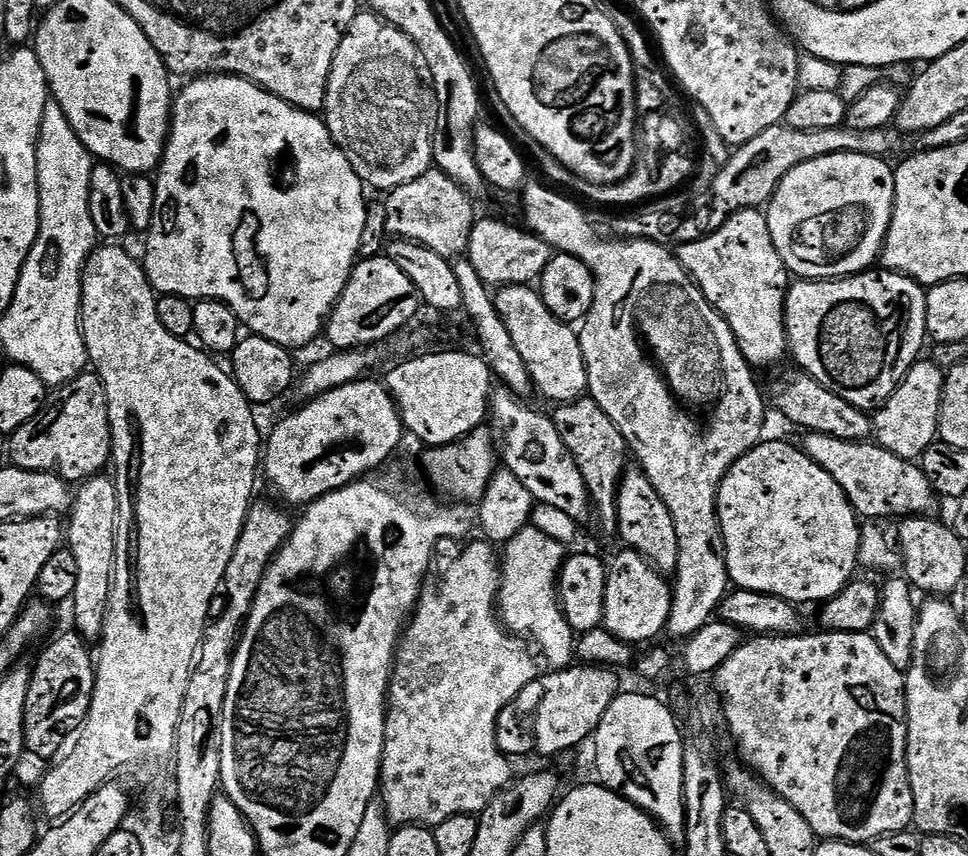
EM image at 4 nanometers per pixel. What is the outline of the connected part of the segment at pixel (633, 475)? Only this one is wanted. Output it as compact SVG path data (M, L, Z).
M639 466L629 467L620 480L620 489L616 499L615 531L625 540L631 551L644 557L657 572L661 574L675 573L678 562L678 534L674 530L674 518L670 518L670 510L666 510L666 502L654 490L650 478Z

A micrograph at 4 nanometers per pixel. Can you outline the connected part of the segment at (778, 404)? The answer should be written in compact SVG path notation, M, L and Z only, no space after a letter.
M795 371L788 372L781 380L773 382L772 396L770 392L771 407L773 404L790 423L804 428L805 433L817 432L839 440L857 442L868 442L873 439L874 420L865 409L850 406L850 402L846 402L846 398L838 398L838 394L834 394L834 390L826 390L826 386L822 386L807 372Z

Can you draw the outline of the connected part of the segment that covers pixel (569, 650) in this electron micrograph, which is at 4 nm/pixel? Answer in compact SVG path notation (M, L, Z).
M531 526L521 529L502 548L498 615L509 632L521 638L532 636L531 643L538 652L540 647L539 655L544 655L556 670L573 663L578 641L560 608L558 581L565 559L565 545Z

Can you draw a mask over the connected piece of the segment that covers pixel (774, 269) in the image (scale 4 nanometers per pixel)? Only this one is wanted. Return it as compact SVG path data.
M747 206L741 209L732 217L729 215L718 231L703 236L701 240L679 245L678 259L705 298L712 303L712 309L730 326L744 359L753 369L759 370L778 363L790 352L788 331L784 325L784 297L790 287L790 273L770 238L767 215Z

